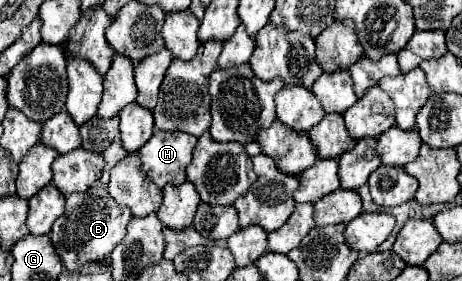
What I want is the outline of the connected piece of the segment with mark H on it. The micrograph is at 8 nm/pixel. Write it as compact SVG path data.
M159 132L149 138L147 144L139 148L139 158L143 164L143 172L163 190L167 184L183 184L187 182L185 168L193 160L193 150L197 146L195 136L185 132Z

